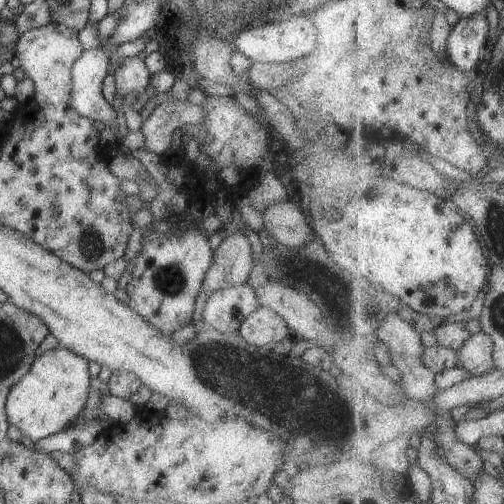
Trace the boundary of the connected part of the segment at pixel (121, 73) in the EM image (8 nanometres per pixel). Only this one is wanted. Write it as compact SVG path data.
M124 57L114 77L118 94L125 97L131 92L144 92L151 80L151 73L140 57Z

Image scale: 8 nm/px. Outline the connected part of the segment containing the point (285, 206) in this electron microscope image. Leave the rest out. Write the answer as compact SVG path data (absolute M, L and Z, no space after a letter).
M280 200L264 212L264 226L278 244L300 248L313 241L315 235L305 206L292 200Z

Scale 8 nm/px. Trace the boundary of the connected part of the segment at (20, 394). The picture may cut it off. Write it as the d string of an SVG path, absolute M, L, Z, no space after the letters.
M60 346L39 354L28 373L8 394L5 407L7 420L22 436L32 441L54 435L77 426L80 412L86 408L90 396L89 361Z

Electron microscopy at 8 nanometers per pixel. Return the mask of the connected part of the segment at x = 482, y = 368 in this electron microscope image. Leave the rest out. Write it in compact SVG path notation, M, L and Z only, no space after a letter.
M481 331L459 351L458 367L466 368L475 376L492 373L497 367L495 350L496 340L488 332Z

